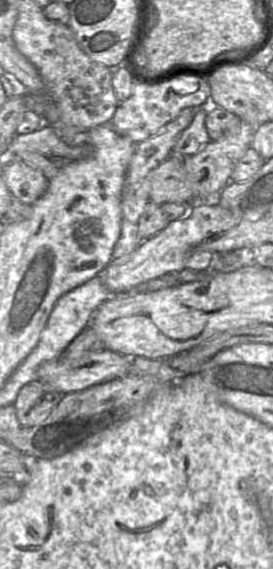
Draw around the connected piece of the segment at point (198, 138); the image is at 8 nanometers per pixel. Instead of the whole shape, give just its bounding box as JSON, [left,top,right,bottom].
[172,107,211,157]

